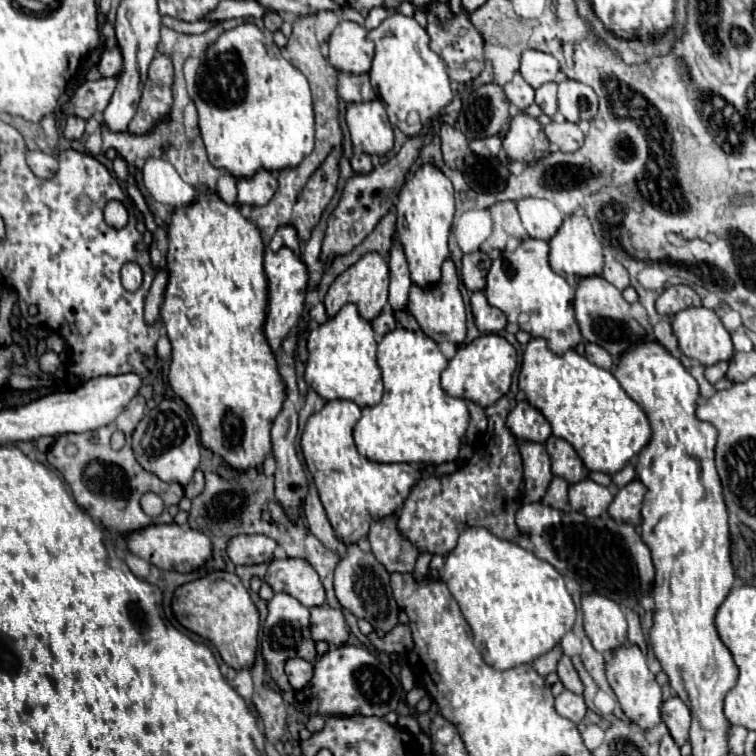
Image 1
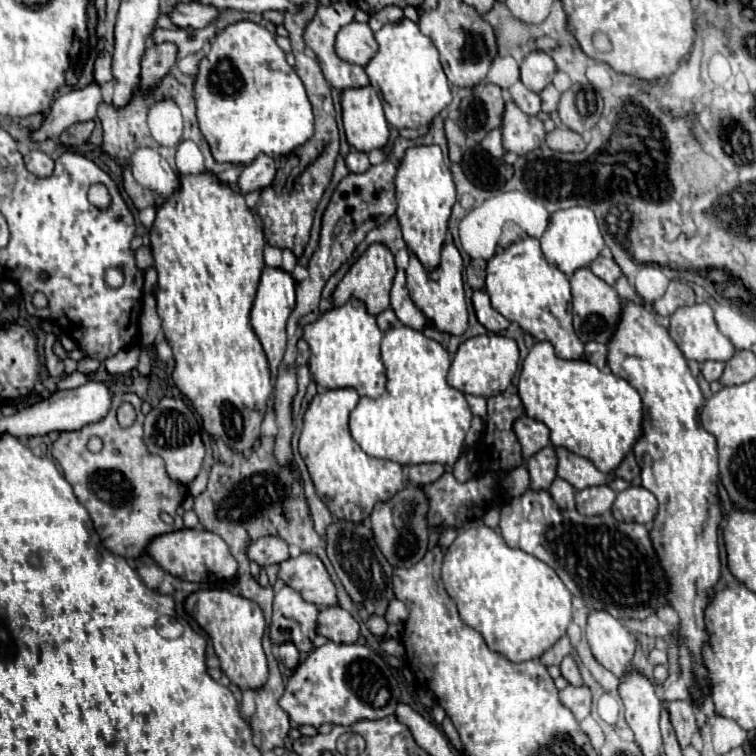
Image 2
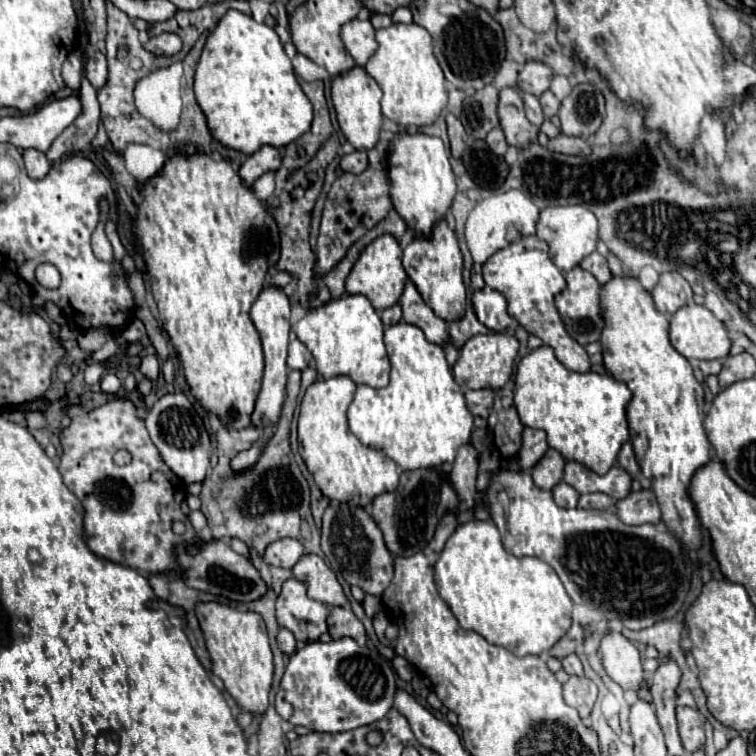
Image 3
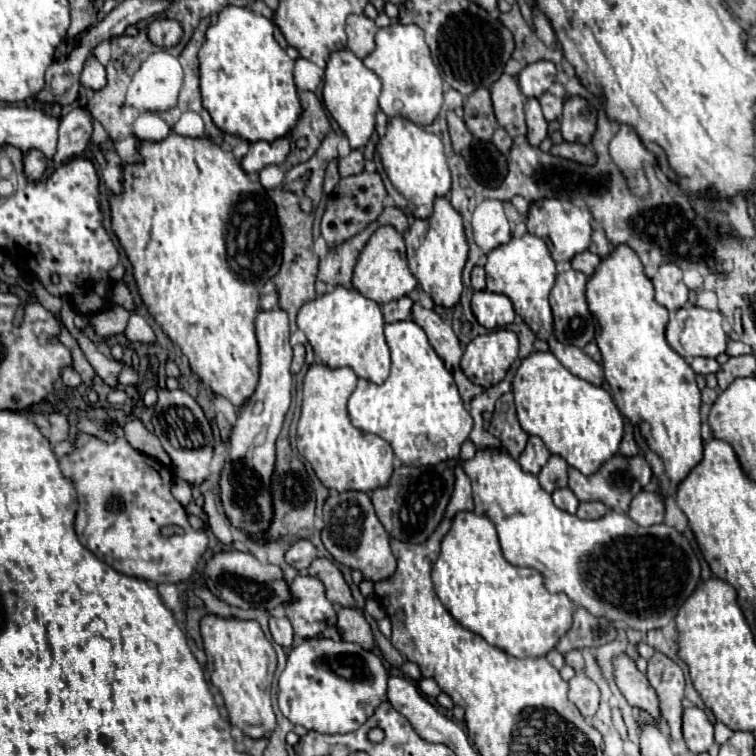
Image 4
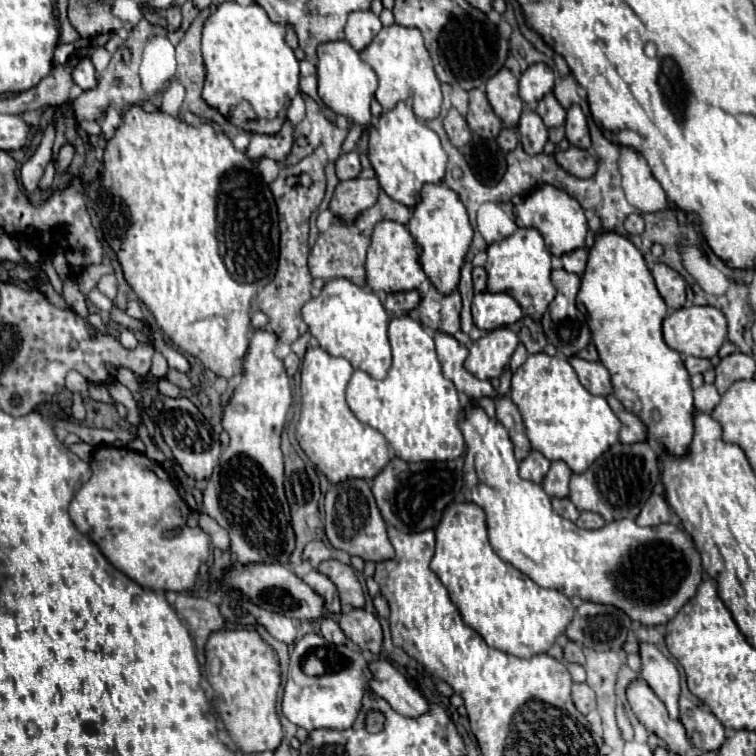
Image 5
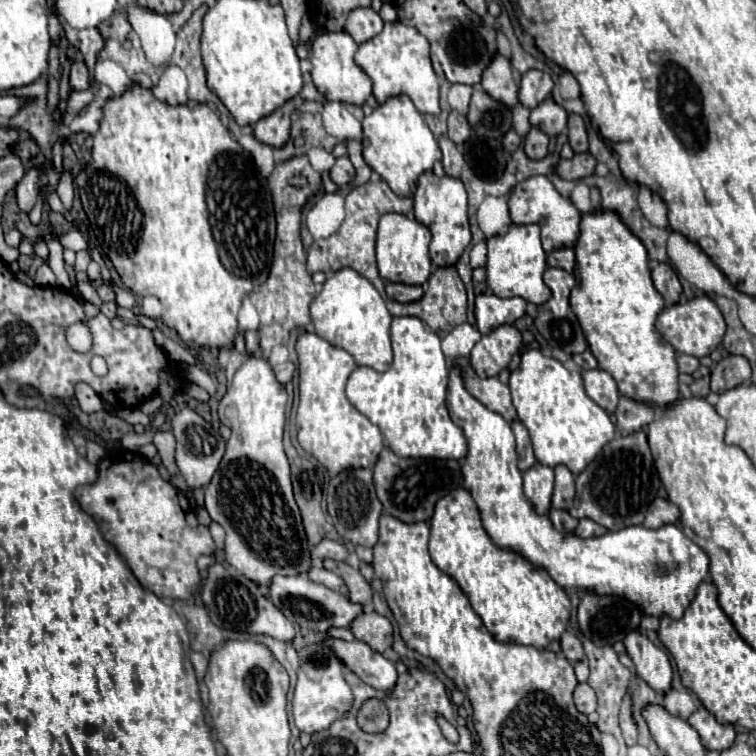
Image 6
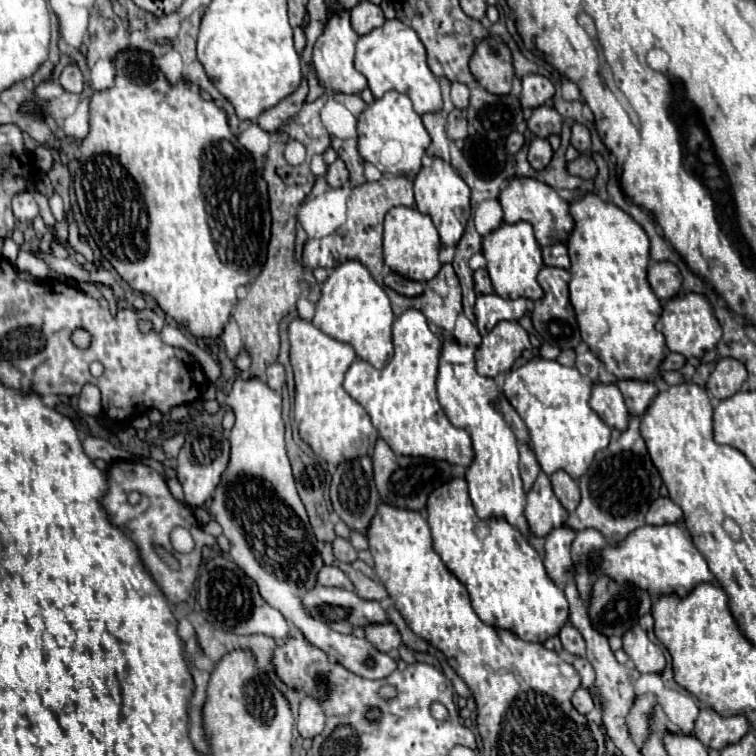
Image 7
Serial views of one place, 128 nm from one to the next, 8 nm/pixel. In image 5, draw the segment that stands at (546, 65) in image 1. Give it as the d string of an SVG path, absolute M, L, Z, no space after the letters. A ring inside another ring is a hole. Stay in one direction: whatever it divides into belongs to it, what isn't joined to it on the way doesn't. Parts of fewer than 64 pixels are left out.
M532 64L520 76L520 98L526 104L538 102L544 94L548 94L554 86L554 74L546 64Z

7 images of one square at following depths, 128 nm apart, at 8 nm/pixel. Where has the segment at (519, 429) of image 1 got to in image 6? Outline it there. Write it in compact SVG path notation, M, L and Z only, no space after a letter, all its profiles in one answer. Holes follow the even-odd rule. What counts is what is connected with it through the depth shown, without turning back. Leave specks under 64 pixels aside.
M534 464L524 472L524 494L538 514L548 514L552 508L552 488L554 472L548 466Z

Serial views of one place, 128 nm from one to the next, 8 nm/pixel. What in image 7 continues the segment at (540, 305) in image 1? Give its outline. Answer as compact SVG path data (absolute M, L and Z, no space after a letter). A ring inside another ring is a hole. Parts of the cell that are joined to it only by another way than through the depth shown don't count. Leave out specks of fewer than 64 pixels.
M516 222L516 224L502 224L494 232L482 238L482 254L488 262L486 270L490 274L492 286L498 296L504 298L530 298L538 300L542 298L542 288L536 282L538 272L542 270L542 256L540 246L534 238L532 226L528 222ZM596 382L592 386L592 398L590 398L590 408L610 426L620 432L628 428L628 408L624 404L624 398L616 384L600 384Z

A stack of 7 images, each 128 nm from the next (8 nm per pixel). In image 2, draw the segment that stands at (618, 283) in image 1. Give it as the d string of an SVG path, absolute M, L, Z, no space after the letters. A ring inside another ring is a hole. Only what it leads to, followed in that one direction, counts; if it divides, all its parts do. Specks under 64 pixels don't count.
M598 256L598 258L590 264L590 270L592 270L598 278L602 278L606 284L610 284L610 286L614 286L614 282L618 280L618 276L622 274L620 268L616 266L616 262L614 262L612 258L604 258L604 256Z

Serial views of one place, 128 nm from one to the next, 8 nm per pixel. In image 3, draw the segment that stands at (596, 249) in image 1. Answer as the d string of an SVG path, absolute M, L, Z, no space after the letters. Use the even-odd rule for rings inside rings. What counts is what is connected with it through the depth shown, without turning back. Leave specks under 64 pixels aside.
M548 206L540 210L540 218L536 224L536 236L550 246L550 256L554 264L568 272L580 264L582 258L596 250L598 242L598 222L596 216L584 206Z

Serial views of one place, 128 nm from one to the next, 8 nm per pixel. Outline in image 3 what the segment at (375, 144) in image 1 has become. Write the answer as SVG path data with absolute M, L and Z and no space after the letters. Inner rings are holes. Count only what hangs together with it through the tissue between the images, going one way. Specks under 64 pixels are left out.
M362 66L350 68L346 74L334 76L332 78L332 104L336 110L336 118L340 124L340 130L344 132L346 140L356 148L356 150L370 150L378 142L380 126L382 126L382 112L380 112L380 98L382 90L376 84L372 76Z

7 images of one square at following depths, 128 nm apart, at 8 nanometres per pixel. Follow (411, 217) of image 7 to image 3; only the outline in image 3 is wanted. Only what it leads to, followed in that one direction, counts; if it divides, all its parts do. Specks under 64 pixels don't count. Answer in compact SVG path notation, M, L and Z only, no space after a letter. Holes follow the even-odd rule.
M384 234L384 236L378 236L376 240L372 240L372 244L368 244L368 248L364 248L360 258L356 260L352 272L346 280L346 292L368 296L370 302L374 304L374 308L380 310L380 308L388 308L400 300L406 282L408 282L408 276L402 266L402 248L394 236Z

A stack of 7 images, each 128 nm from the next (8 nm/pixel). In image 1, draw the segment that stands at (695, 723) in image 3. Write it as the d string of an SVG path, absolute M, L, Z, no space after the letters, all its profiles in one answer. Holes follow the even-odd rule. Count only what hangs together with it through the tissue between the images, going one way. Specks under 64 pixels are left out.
M674 696L674 698L670 698L662 704L660 712L662 712L662 720L668 726L674 742L678 746L688 742L688 730L690 730L690 710L688 710L688 706L678 696Z

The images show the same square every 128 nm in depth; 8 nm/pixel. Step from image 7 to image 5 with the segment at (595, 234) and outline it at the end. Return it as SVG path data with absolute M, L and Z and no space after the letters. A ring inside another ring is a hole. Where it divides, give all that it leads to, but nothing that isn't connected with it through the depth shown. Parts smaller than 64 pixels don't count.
M600 230L594 236L594 244L588 250L588 264L582 274L582 284L576 296L576 304L582 312L586 312L588 326L592 332L592 342L600 354L600 362L608 368L612 376L614 396L626 406L626 410L634 412L648 426L656 442L666 446L670 454L676 456L686 454L694 432L690 374L686 372L680 354L672 350L662 338L662 320L668 314L668 306L664 304L664 298L656 290L656 284L644 262L642 252L626 236L604 230Z

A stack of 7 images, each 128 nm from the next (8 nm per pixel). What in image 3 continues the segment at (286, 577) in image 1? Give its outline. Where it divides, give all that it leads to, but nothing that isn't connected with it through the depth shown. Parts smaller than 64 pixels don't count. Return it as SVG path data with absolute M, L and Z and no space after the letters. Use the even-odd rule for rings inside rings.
M316 554L302 556L300 562L292 568L292 572L294 578L302 582L306 580L310 598L324 602L326 606L348 606L348 600L336 574L328 568L328 564L320 556Z

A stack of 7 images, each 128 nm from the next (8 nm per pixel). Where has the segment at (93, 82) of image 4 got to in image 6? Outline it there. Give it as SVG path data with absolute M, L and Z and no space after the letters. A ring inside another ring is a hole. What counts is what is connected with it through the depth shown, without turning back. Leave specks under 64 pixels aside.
M74 60L72 62L72 68L70 68L70 86L72 90L86 90L90 88L90 82L88 82L88 68L82 60Z

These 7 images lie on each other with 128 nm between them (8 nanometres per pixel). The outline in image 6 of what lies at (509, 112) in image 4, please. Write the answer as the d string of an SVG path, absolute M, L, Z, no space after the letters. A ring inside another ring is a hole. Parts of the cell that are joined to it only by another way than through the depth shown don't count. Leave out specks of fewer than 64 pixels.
M502 54L492 58L492 64L488 64L484 70L480 84L494 100L506 106L514 106L518 102L518 84L512 78L510 60L506 60Z

